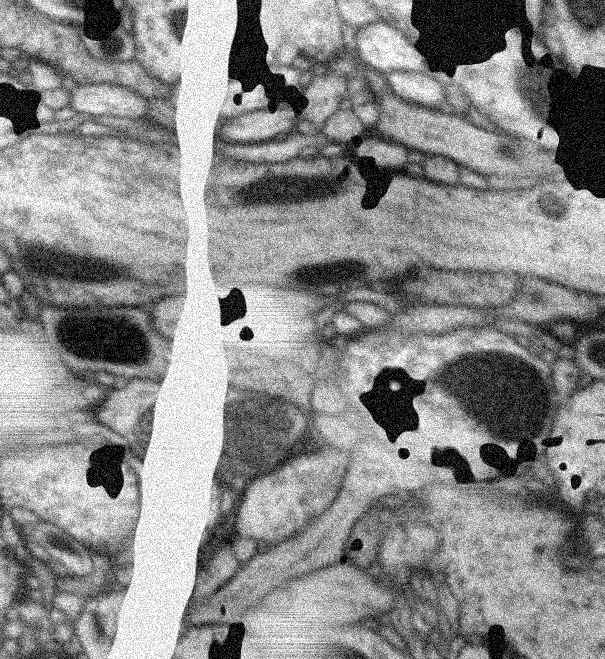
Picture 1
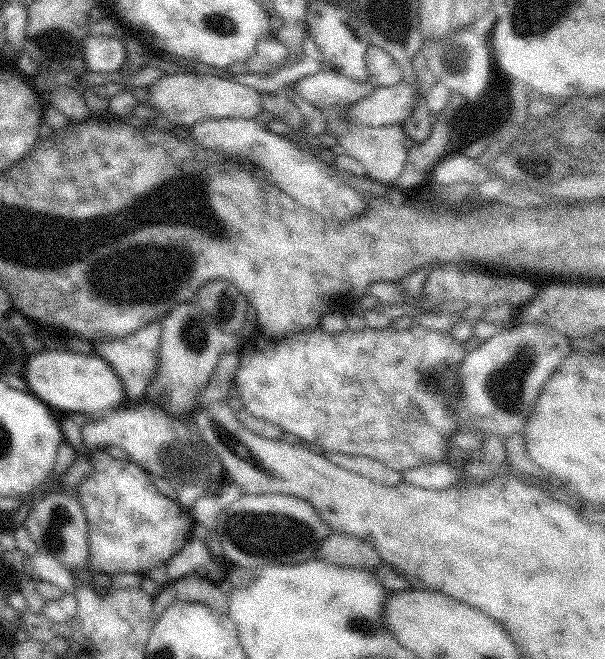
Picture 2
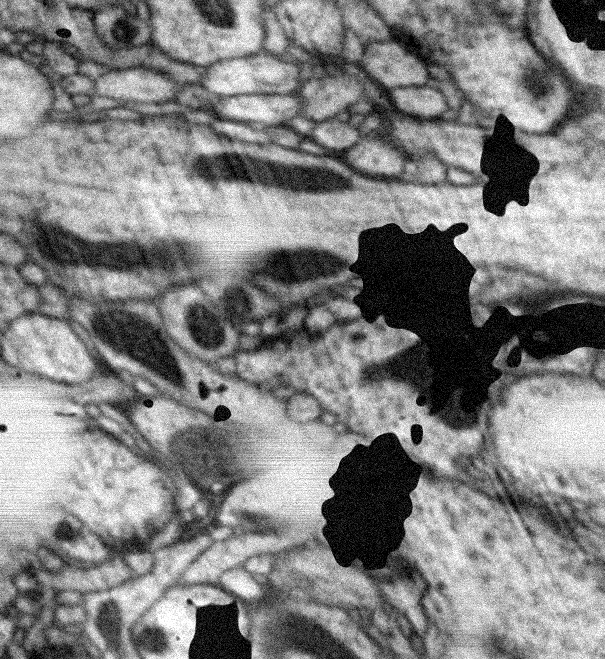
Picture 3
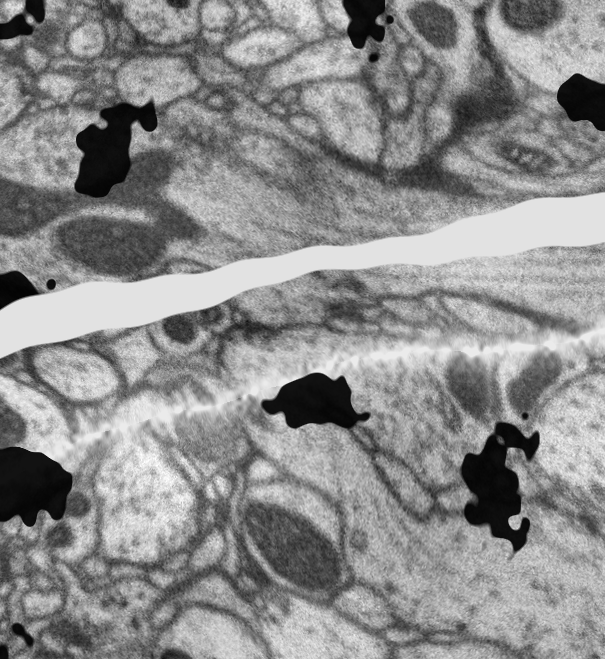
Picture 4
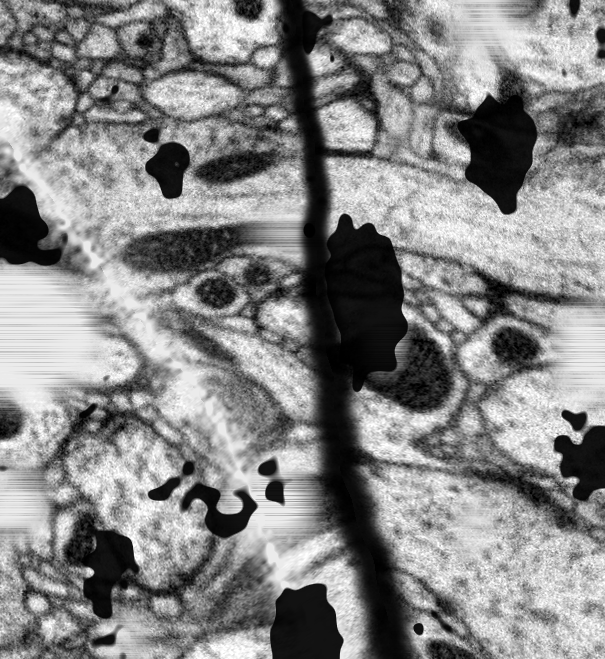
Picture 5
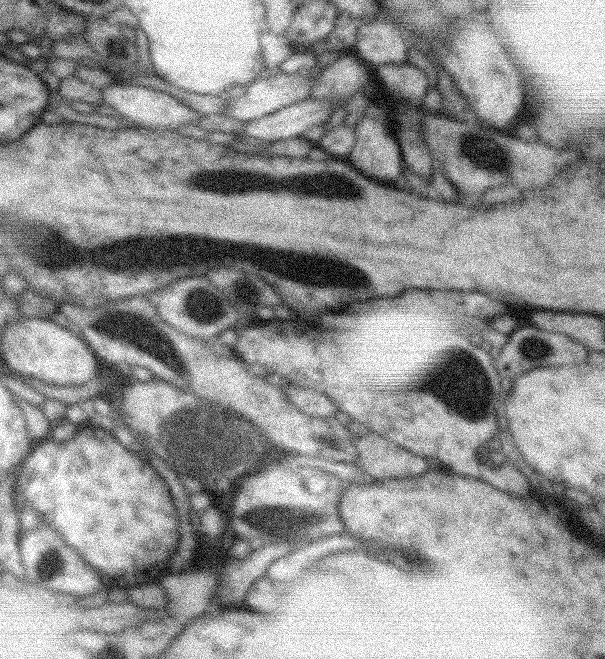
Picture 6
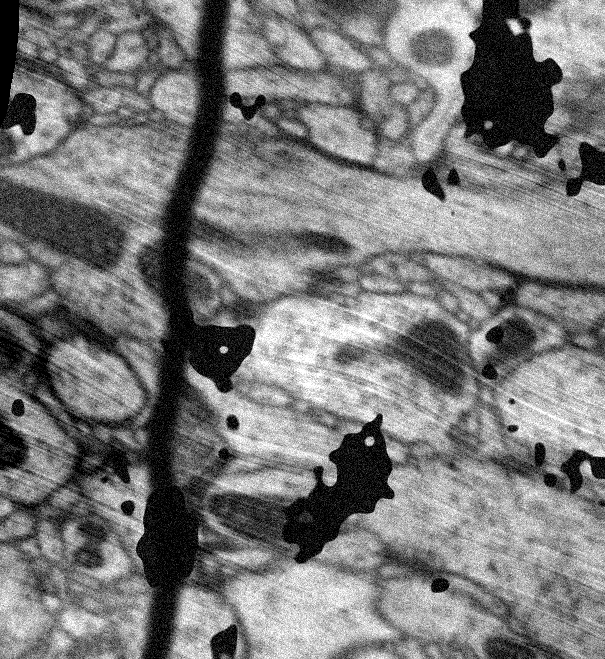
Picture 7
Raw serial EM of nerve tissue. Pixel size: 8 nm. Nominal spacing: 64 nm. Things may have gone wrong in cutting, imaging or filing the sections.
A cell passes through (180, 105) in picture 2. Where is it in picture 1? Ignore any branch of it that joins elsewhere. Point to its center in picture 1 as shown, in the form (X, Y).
(92, 100)

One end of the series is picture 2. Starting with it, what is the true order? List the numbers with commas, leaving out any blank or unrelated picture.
2, 4, 7, 5, 6, 3, 1

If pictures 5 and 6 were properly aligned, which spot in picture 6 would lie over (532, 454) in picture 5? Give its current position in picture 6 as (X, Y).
(548, 456)

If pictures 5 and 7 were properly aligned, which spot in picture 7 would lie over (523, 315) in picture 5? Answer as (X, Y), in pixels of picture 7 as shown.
(535, 303)

